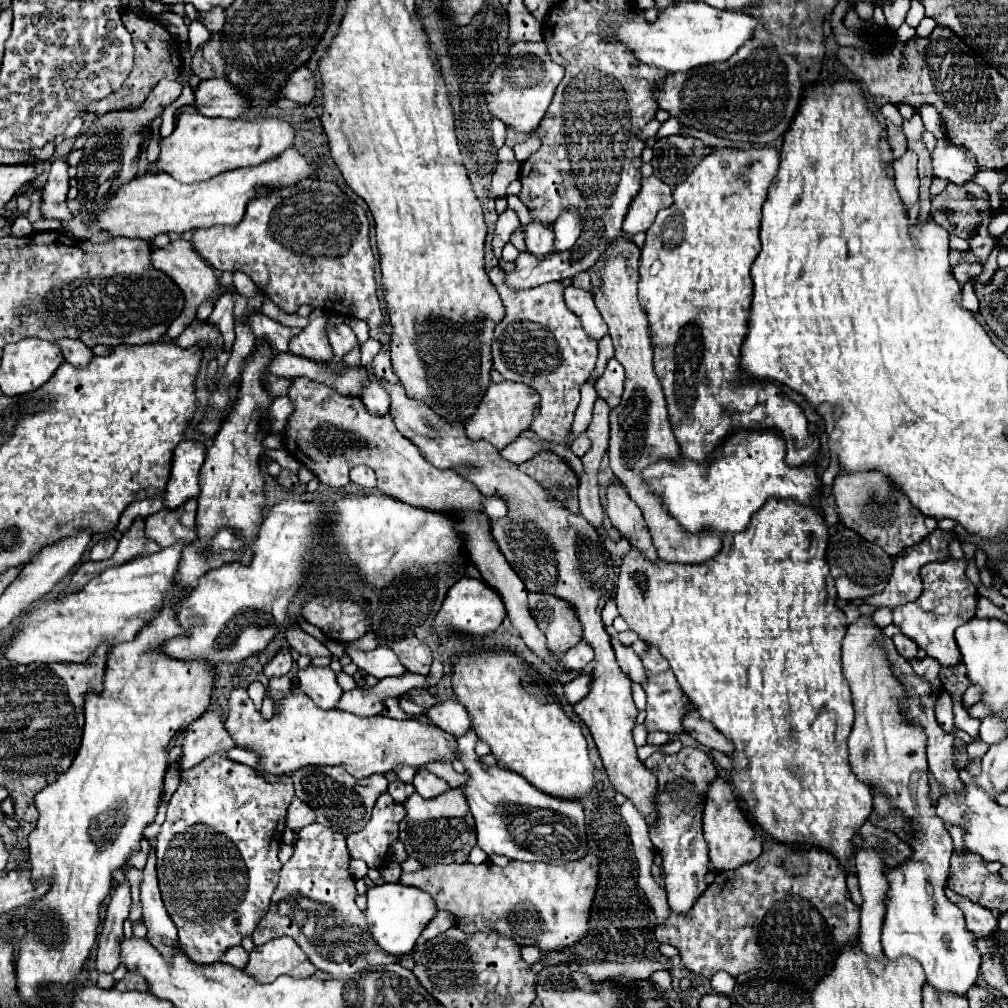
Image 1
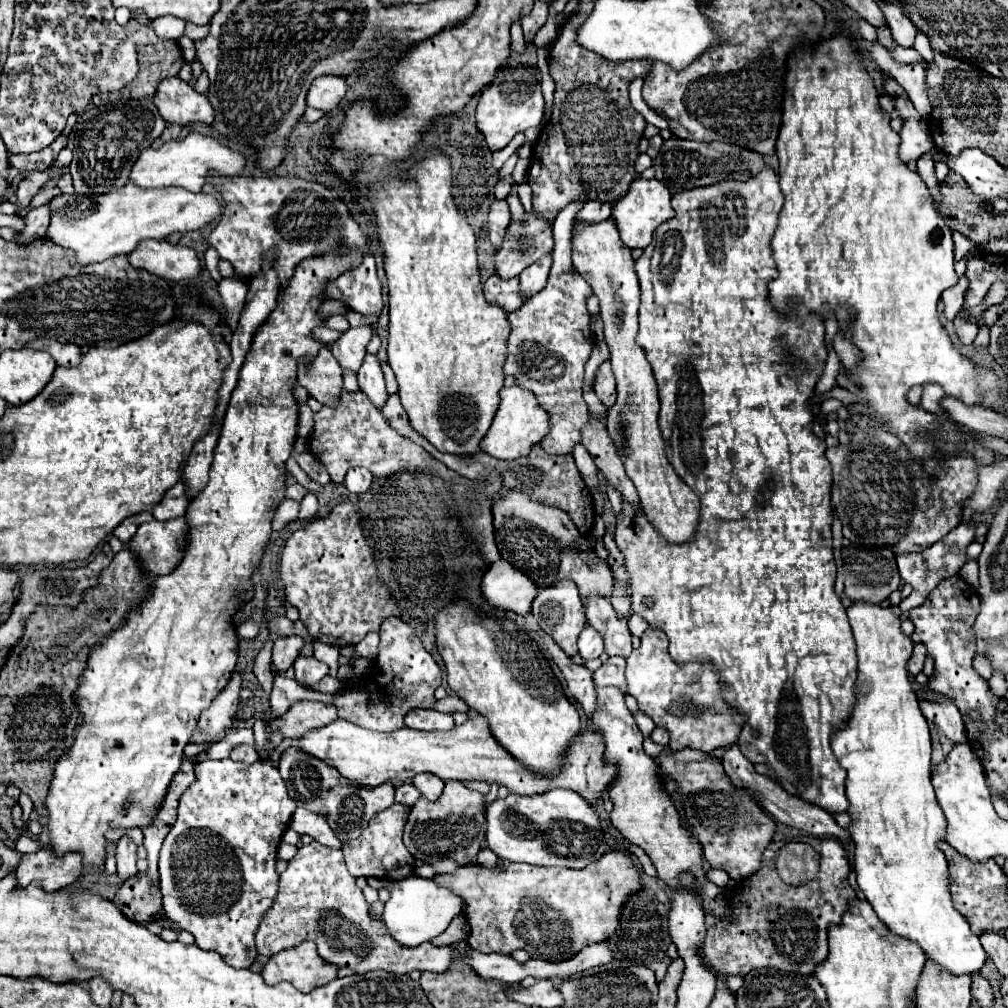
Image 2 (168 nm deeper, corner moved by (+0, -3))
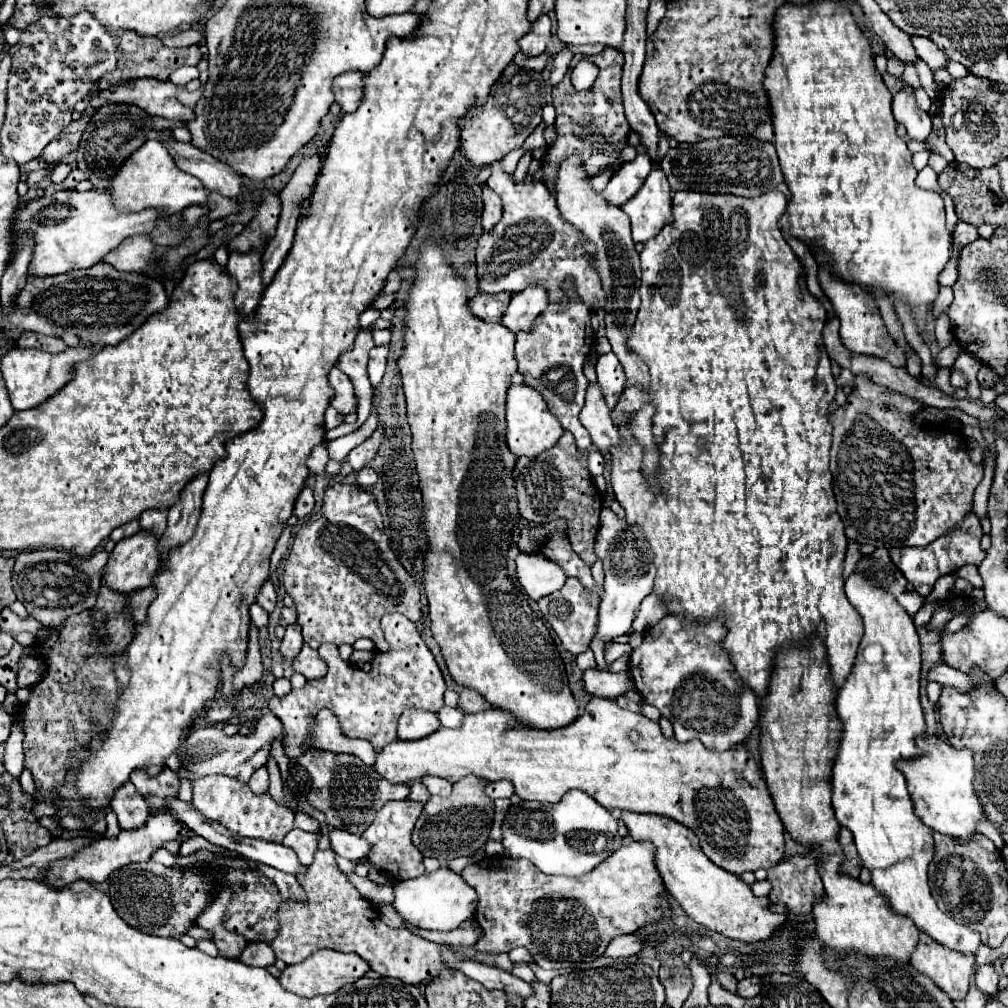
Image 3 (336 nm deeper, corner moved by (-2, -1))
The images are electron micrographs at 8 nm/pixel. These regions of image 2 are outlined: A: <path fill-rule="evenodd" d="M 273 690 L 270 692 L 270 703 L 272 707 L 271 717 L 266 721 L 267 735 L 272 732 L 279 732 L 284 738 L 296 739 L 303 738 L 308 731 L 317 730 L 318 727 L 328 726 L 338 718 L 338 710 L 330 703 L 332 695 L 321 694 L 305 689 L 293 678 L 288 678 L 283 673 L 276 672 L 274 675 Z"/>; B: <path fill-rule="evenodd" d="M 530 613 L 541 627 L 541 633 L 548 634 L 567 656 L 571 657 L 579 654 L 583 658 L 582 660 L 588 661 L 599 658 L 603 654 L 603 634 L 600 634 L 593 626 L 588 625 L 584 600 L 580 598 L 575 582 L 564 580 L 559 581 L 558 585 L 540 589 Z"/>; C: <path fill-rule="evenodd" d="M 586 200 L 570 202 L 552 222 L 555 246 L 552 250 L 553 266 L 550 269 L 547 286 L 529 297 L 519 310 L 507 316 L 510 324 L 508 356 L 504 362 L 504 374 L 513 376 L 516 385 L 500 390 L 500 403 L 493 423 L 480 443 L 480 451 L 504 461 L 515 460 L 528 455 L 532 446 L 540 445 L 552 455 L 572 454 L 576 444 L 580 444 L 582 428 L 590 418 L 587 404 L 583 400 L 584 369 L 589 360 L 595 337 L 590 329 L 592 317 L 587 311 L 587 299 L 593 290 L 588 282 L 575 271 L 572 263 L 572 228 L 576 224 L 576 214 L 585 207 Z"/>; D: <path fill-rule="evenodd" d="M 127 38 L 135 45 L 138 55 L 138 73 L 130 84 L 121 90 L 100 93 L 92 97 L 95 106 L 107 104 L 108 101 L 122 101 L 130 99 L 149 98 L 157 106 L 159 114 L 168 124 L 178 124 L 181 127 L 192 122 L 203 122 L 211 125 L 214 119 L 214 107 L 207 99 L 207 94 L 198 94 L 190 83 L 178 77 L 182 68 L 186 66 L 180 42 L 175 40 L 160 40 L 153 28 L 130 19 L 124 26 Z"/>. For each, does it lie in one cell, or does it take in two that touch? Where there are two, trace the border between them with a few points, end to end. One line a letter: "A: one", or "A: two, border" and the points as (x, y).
A: two, border (329, 703), (321, 700), (298, 700), (285, 713), (270, 719)
B: two, border (587, 625), (581, 630), (577, 639), (578, 653)
C: two, border (516, 385), (528, 389), (548, 416), (549, 431), (540, 441), (540, 444)
D: two, border (177, 77), (171, 76), (163, 79), (149, 98)

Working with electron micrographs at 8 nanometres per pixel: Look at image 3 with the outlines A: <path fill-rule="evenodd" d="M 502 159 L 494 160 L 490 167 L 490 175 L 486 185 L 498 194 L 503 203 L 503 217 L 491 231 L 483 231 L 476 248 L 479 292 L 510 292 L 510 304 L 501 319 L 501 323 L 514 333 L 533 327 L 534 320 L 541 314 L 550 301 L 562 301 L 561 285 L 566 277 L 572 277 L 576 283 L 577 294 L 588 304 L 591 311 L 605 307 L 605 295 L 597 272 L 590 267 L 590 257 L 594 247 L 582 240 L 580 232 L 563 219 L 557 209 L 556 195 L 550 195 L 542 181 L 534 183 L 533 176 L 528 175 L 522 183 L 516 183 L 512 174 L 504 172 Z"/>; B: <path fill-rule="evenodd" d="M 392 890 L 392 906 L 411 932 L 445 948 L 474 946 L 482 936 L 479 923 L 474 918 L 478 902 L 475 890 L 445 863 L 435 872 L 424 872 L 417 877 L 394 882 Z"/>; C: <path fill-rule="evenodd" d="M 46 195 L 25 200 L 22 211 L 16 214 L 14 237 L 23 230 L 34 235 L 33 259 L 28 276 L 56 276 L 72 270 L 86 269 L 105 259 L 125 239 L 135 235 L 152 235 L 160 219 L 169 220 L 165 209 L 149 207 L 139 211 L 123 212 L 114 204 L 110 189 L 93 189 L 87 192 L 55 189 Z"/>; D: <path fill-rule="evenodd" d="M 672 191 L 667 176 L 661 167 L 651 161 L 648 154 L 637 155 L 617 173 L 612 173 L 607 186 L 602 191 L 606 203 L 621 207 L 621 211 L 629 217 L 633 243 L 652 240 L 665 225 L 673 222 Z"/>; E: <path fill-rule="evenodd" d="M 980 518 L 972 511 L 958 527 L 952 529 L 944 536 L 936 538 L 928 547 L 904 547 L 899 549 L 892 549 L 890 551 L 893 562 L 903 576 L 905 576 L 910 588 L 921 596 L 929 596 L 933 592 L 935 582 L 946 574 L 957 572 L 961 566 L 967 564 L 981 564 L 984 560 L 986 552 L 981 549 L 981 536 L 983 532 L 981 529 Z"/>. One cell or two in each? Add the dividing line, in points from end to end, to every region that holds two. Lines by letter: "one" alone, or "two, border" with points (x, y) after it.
A: two, border (512, 295), (515, 291), (528, 285), (539, 284), (546, 290), (549, 301)
B: two, border (473, 918), (465, 919), (450, 930), (424, 930), (405, 923)
C: one
D: two, border (655, 165), (644, 177), (637, 191), (621, 206)
E: one

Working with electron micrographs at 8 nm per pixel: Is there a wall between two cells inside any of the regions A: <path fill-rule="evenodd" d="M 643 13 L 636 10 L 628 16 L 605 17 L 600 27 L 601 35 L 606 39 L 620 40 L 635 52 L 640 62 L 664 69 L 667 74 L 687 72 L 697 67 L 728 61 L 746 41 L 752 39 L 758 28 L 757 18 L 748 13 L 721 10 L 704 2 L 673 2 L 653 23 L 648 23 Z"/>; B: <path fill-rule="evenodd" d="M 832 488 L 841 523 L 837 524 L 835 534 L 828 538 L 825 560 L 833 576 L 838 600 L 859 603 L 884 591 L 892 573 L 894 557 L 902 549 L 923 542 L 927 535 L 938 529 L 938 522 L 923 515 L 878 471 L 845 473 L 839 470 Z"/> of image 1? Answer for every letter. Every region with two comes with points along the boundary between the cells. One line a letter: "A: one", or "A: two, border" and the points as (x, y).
A: one
B: two, border (841, 523), (849, 526), (864, 538), (874, 542), (893, 557)

